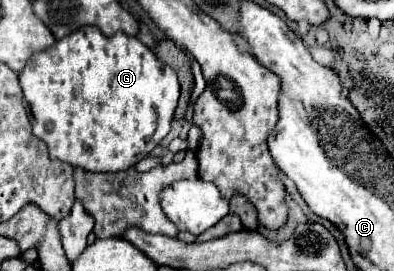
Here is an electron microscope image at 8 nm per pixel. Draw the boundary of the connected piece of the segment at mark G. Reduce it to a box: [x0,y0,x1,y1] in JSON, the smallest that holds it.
[19,26,179,172]

